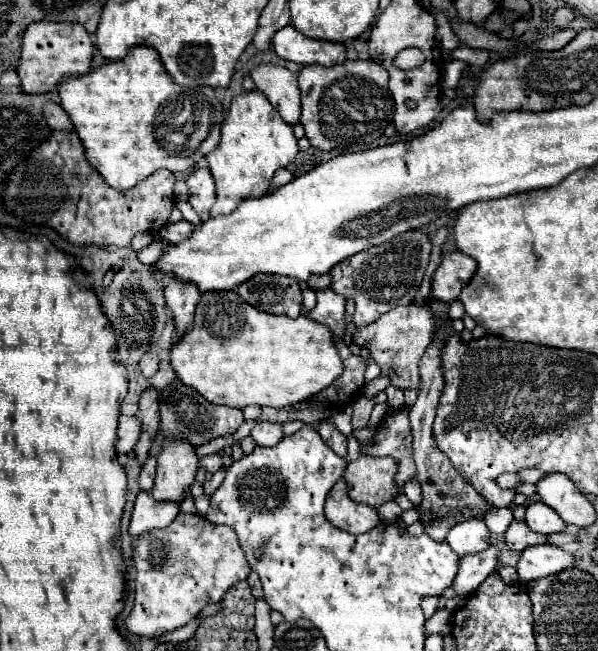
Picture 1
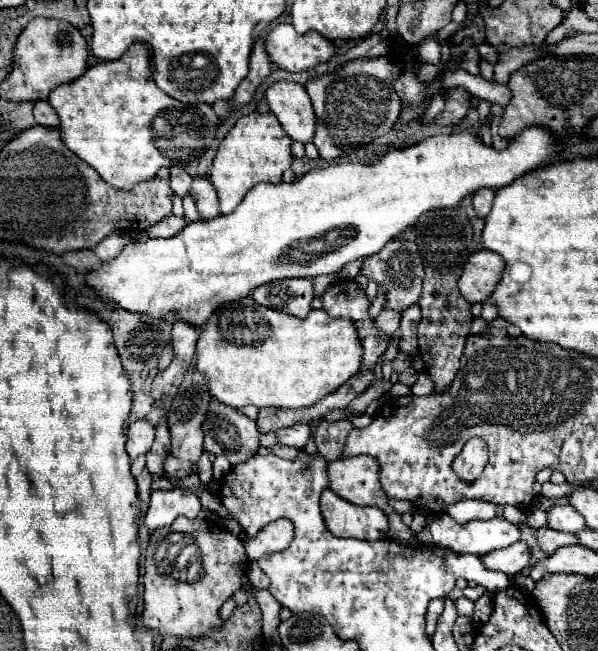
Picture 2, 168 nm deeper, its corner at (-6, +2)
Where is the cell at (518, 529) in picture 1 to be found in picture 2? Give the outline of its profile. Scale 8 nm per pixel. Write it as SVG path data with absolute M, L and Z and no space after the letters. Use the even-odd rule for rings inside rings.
M539 528L535 532L535 538L537 538L537 544L539 548L545 552L545 554L553 554L559 546L569 546L569 544L577 544L577 538L573 534L567 534L567 532L555 532L551 528Z

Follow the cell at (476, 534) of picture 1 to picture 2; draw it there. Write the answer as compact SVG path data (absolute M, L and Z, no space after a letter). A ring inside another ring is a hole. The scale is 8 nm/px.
M441 512L435 516L429 528L437 546L449 546L459 554L483 556L519 540L519 528L505 518L471 520L467 524L459 524L449 514Z

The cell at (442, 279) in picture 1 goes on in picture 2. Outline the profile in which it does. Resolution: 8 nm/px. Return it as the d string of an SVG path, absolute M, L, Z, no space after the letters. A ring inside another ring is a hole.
M479 250L471 254L469 262L463 266L459 278L459 292L467 302L485 302L499 282L499 274L503 272L503 258L489 250ZM497 266L497 274L495 274Z

